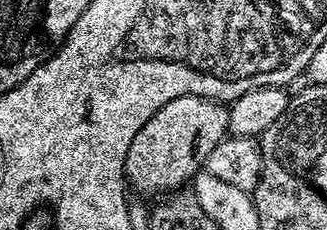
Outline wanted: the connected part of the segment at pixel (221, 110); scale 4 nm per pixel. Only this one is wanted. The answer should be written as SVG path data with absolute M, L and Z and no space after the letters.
M179 97L170 103L166 103L166 107L162 107L157 111L150 120L142 127L142 131L138 131L138 135L134 135L134 143L130 143L130 151L126 151L126 159L124 160L124 176L127 184L132 185L140 193L164 193L160 195L168 195L173 191L179 190L181 187L187 186L192 178L204 168L204 160L206 155L210 155L210 151L214 151L214 147L218 147L218 143L223 141L228 133L228 105L219 101L211 101L209 97Z

